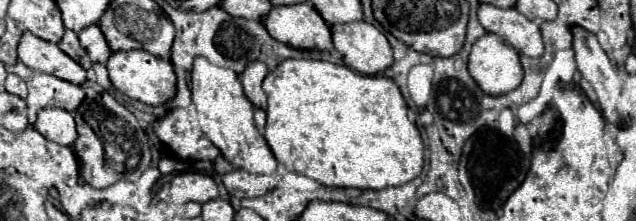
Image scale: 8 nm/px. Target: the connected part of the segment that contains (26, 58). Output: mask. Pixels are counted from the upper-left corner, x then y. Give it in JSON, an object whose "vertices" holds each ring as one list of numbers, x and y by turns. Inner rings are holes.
{"vertices":[[24,32,18,42,18,60,32,70,54,74,56,78,82,84,86,78,86,70,74,62,68,54,64,54,58,44,36,38,32,32]]}

